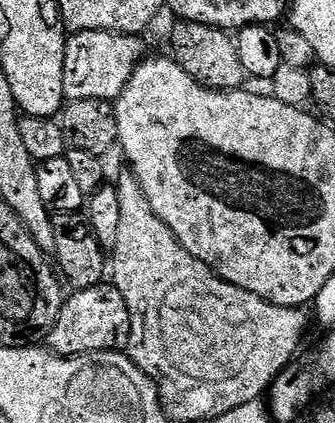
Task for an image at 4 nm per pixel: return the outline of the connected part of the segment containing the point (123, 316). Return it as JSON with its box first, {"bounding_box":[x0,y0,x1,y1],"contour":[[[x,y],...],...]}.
{"bounding_box":[45,284,130,358],"contour":[[[112,284],[75,290],[63,301],[60,316],[46,337],[45,345],[64,358],[105,350],[125,351],[130,344],[130,317],[124,296]]]}

